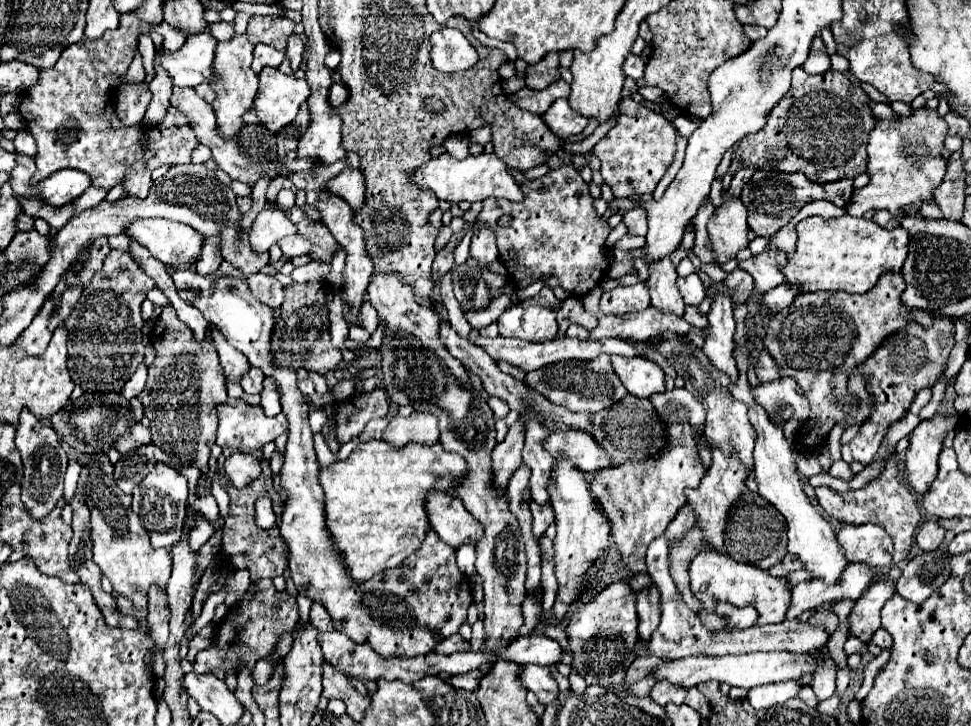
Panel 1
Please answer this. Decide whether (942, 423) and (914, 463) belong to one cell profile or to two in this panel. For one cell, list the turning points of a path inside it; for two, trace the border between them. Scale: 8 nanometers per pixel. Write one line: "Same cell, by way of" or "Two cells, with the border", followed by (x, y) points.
Same cell, by way of (934, 444)

